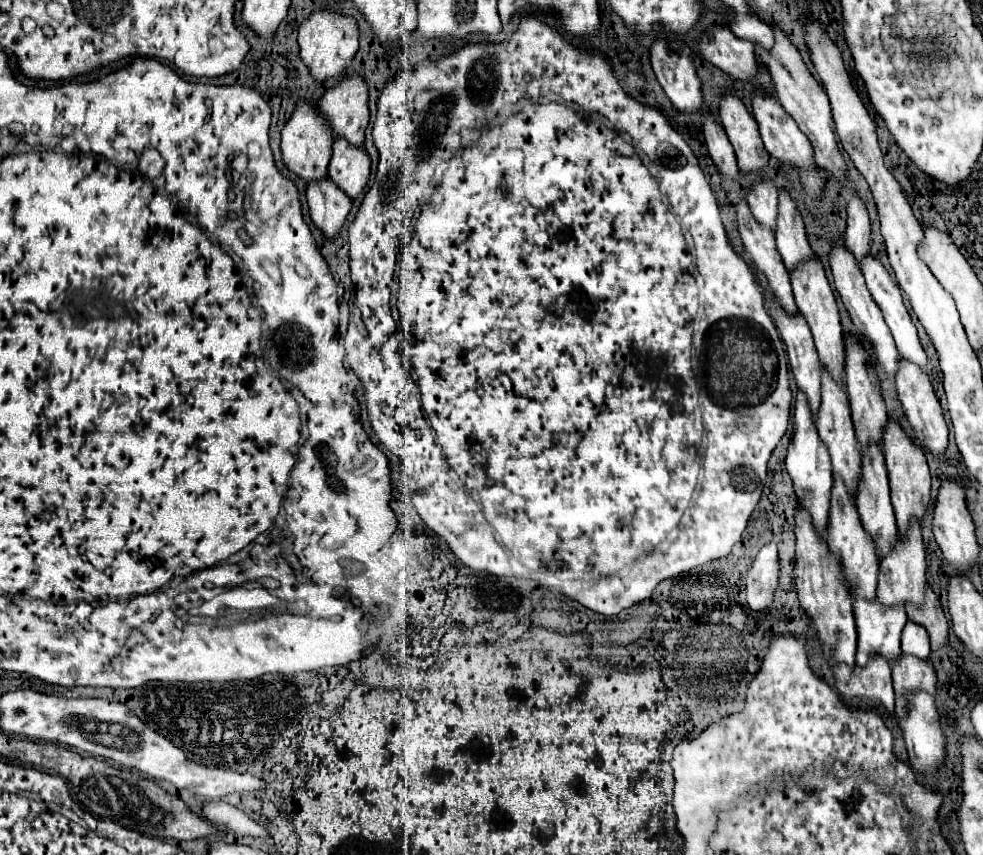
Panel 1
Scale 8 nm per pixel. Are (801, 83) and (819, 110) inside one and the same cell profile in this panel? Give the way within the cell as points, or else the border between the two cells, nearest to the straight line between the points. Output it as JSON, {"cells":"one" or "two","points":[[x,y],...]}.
{"cells":"one","points":[[819,105]]}

